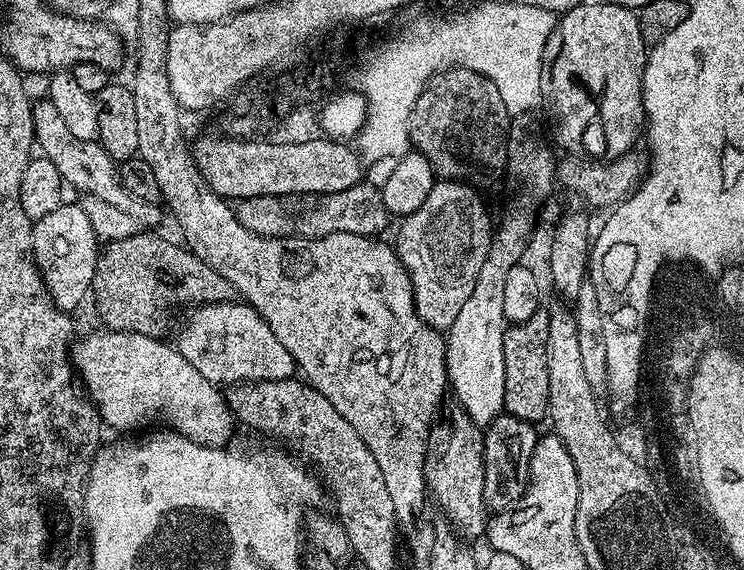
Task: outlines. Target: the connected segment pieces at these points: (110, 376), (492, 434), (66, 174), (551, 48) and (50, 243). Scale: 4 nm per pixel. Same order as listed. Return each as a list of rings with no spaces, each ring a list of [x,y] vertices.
[[[99,330],[84,336],[71,345],[70,355],[75,375],[89,400],[96,406],[100,419],[112,428],[140,428],[148,424],[152,416],[165,420],[171,431],[207,448],[225,447],[236,427],[235,417],[228,408],[227,399],[221,389],[203,378],[198,370],[171,343],[163,344],[160,338],[137,332],[114,332]]]
[[[507,414],[494,418],[484,429],[484,481],[482,494],[486,498],[489,513],[499,514],[509,511],[520,503],[524,487],[528,484],[530,458],[538,439],[533,425],[527,420],[519,420]]]
[[[47,98],[41,99],[32,109],[32,127],[34,129],[34,140],[42,151],[43,159],[48,160],[58,170],[61,180],[69,189],[77,188],[120,212],[129,212],[132,216],[140,216],[144,212],[145,205],[135,200],[122,186],[117,161],[109,156],[107,150],[98,142],[90,140],[79,140],[66,130],[66,122],[54,110],[54,106]]]
[[[581,2],[557,19],[555,30],[544,44],[540,95],[543,103],[548,103],[552,111],[552,120],[556,123],[556,140],[568,154],[592,162],[607,162],[637,147],[636,139],[639,136],[641,139],[646,128],[644,64],[647,61],[648,52],[642,42],[640,17],[633,9],[623,8],[614,2]]]
[[[65,202],[58,210],[46,214],[46,218],[35,221],[32,226],[32,258],[36,262],[36,269],[40,272],[40,277],[44,279],[46,290],[54,302],[62,311],[69,314],[75,313],[75,308],[85,299],[89,299],[92,291],[92,279],[96,269],[96,257],[98,255],[98,244],[96,248],[96,228],[92,225],[92,220],[88,217],[88,212],[84,208],[79,208],[76,204]]]

